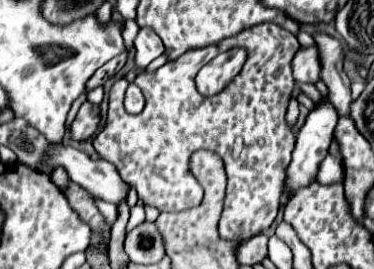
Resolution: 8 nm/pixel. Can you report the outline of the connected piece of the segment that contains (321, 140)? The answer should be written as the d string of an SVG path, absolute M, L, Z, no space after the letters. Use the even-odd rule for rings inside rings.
M329 101L317 105L309 115L307 115L307 121L305 125L301 127L301 131L297 133L297 145L293 149L293 159L287 167L287 177L285 177L285 197L291 199L299 189L311 185L317 177L317 171L319 171L319 163L327 157L327 151L329 151L329 143L331 143L331 137L333 137L333 131L335 131L335 125L337 125L337 113L333 109L333 105Z

